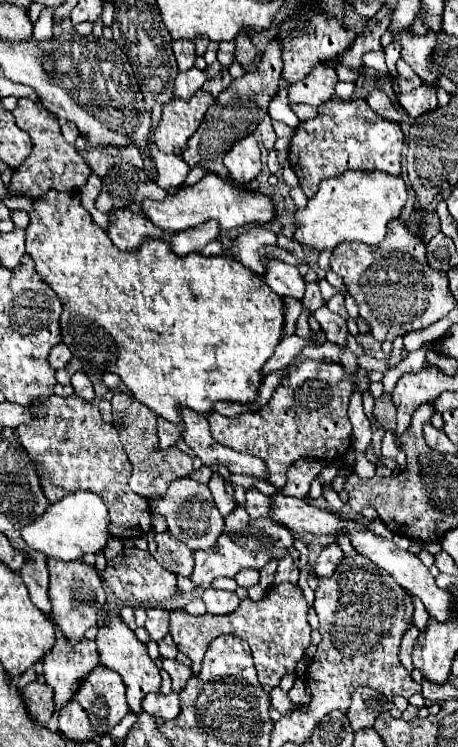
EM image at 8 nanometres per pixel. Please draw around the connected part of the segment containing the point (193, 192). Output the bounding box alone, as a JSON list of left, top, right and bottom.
[142,174,274,232]

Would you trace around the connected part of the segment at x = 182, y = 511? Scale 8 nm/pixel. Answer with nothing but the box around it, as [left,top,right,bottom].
[158,478,224,550]

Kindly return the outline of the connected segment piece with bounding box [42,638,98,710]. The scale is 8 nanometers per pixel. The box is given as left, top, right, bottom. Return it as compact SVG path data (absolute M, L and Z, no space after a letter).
M56 638L42 662L46 682L54 688L56 710L60 710L72 698L80 678L84 678L98 664L96 642L82 640L78 644L68 644L64 638Z

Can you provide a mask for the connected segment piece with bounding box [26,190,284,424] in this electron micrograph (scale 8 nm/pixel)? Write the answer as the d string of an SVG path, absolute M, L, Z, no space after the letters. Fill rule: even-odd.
M46 192L38 200L34 200L34 210L30 214L30 226L26 228L26 252L34 258L36 262L36 272L42 276L44 282L52 286L52 290L60 296L64 304L64 312L60 316L60 326L62 326L62 340L68 344L72 350L72 360L56 372L58 384L70 384L70 378L74 372L84 370L86 374L96 374L96 370L104 372L114 372L122 378L122 382L132 390L134 398L146 404L150 410L154 410L160 418L172 420L172 424L182 424L180 420L180 408L192 408L196 414L212 414L216 402L238 402L238 404L254 404L260 392L260 386L264 382L262 368L264 364L272 358L274 348L282 340L282 330L284 330L284 302L280 296L276 296L264 280L254 274L252 270L244 268L242 264L236 262L232 256L202 256L202 254L188 254L188 256L178 256L172 252L170 244L164 240L144 240L144 246L130 254L130 252L120 252L110 236L92 222L90 212L80 204L78 192Z

